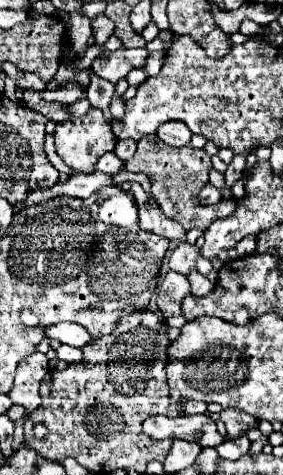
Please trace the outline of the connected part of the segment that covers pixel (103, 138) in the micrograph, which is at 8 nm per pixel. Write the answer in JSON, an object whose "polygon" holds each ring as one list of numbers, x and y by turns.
{"polygon":[[92,108,92,120,68,120,56,124,56,154,76,172,90,174,98,156,114,150,116,138,100,110]]}

